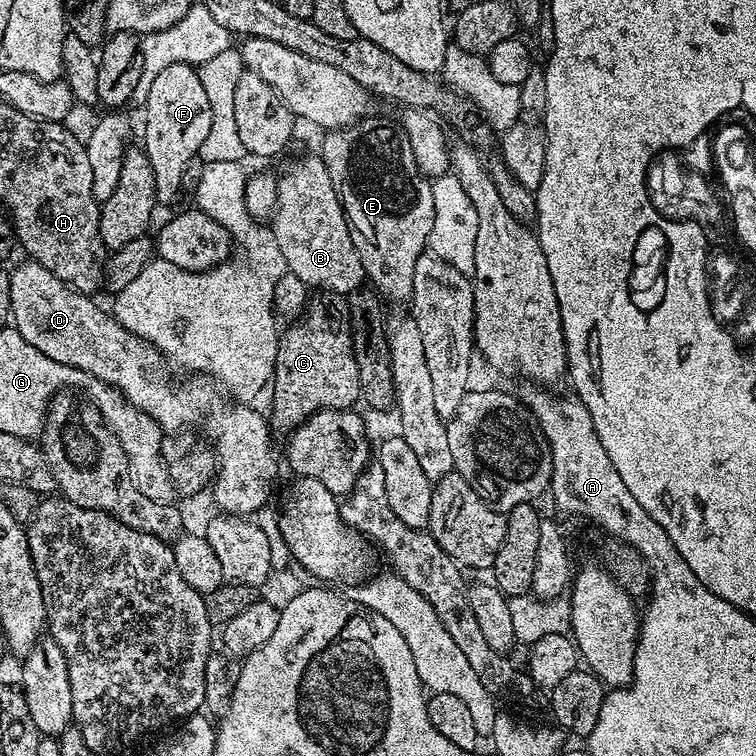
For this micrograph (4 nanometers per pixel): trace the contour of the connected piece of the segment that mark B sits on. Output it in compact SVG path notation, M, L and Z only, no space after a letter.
M313 154L305 160L298 161L296 168L289 170L288 176L280 176L277 179L276 188L276 207L270 220L270 227L278 242L278 250L282 250L282 258L286 258L288 271L296 274L312 290L324 288L320 290L327 290L332 294L355 292L365 283L364 267L352 241L353 231L348 217L345 216L342 202L334 190L334 182L330 182L328 167L324 165L323 159Z

